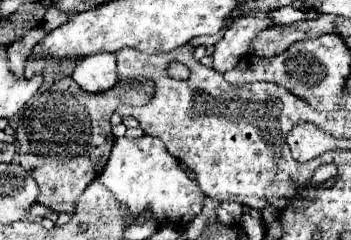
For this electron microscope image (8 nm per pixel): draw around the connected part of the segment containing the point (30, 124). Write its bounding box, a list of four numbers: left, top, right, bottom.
[16,77,130,213]

